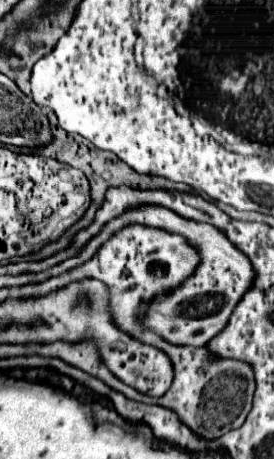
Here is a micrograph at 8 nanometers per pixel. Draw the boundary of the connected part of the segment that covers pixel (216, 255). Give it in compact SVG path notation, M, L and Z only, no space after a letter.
M140 206L136 210L128 210L122 216L118 216L120 226L128 224L144 224L152 226L156 230L168 230L170 234L180 234L196 246L196 252L200 254L200 270L192 278L188 278L188 290L180 286L180 290L172 290L168 294L152 298L152 302L144 304L148 310L144 310L144 318L138 318L140 324L158 336L162 336L170 344L178 346L202 346L212 336L216 336L228 322L234 306L242 298L248 286L254 282L254 270L250 266L250 260L244 258L240 250L236 250L230 240L214 226L184 220L172 210L160 208L160 206Z

